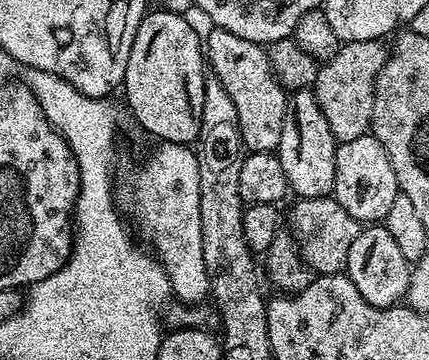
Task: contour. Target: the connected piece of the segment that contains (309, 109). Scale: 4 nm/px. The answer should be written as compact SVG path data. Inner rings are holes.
M301 88L298 92L289 93L284 114L284 130L280 130L276 155L280 158L280 166L284 166L284 178L288 178L288 189L295 197L307 200L333 193L338 146L332 130L328 130L324 110L320 110L313 91Z

